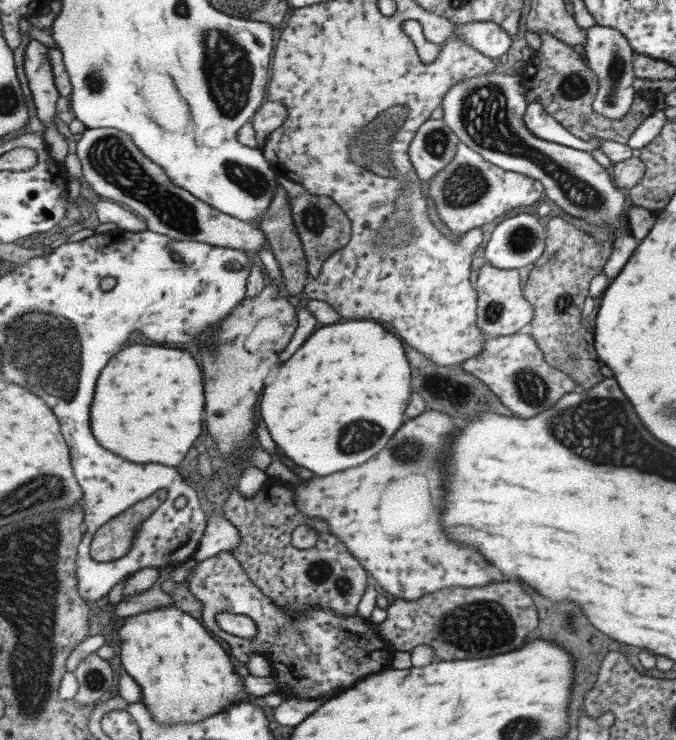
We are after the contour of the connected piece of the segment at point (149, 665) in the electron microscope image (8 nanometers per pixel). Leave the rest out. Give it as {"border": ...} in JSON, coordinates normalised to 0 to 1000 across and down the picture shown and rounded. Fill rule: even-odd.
{"border":[[[260,820],[191,834],[176,847],[182,905],[209,926],[216,955],[241,978],[286,978],[368,942],[336,878],[303,846]]]}

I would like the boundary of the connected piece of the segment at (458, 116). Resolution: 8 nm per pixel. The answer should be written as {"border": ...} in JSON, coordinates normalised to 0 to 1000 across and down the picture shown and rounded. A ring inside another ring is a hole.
{"border":[[[756,96],[710,100],[678,111],[664,123],[664,127],[657,132],[657,141],[654,141],[655,162],[664,173],[670,174],[680,191],[712,207],[717,216],[723,216],[723,219],[753,231],[777,234],[780,238],[799,243],[805,249],[808,266],[845,292],[859,295],[873,303],[896,303],[896,305],[901,305],[901,311],[907,314],[905,341],[891,365],[902,381],[923,364],[923,358],[929,355],[942,334],[942,323],[930,319],[930,314],[928,314],[925,265],[907,251],[898,230],[883,222],[877,207],[806,191],[788,182],[775,161],[780,142],[774,101],[760,100]]]}

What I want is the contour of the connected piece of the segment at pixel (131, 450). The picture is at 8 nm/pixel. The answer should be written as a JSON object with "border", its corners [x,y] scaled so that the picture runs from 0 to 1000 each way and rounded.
{"border":[[[197,468],[173,478],[143,519],[138,584],[164,611],[203,627],[268,627],[300,584],[303,530],[291,486],[265,470]]]}

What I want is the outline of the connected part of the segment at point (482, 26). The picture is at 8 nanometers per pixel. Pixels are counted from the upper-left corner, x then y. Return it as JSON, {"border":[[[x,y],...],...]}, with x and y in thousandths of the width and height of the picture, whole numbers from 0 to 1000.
{"border":[[[703,28],[679,30],[675,35],[675,49],[686,51],[691,59],[701,62],[709,70],[726,78],[746,78],[753,70],[759,54],[756,47],[734,30]]]}

